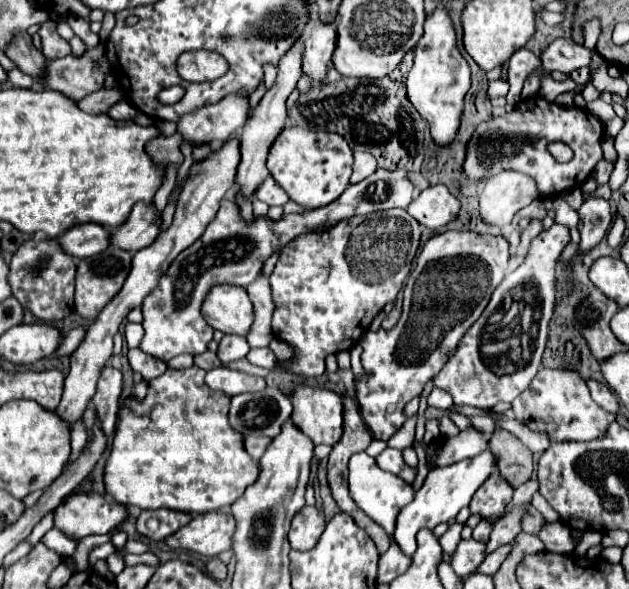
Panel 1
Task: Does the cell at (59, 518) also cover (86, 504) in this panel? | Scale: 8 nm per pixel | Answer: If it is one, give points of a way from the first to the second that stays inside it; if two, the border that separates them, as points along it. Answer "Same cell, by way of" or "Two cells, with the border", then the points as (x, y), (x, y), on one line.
Same cell, by way of (72, 521)

